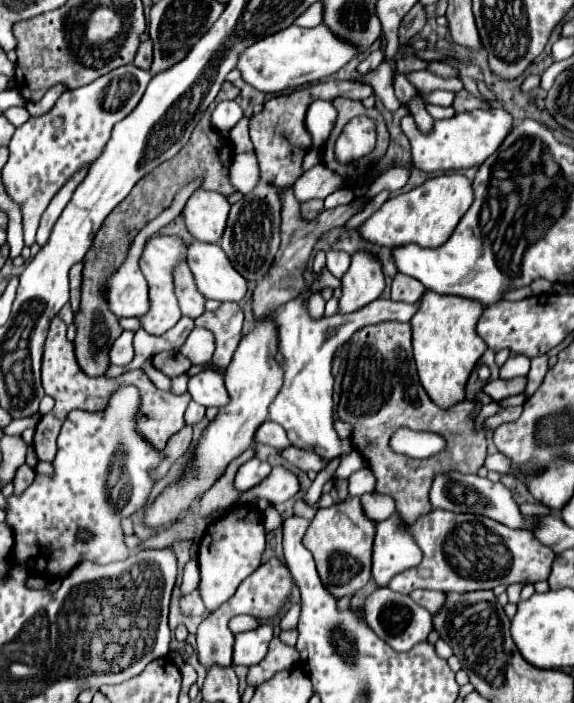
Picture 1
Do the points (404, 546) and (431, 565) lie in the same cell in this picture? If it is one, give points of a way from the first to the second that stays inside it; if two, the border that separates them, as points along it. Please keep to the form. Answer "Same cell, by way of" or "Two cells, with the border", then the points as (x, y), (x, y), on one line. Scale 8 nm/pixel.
Two cells, with the border (387, 586), (397, 573), (411, 567), (416, 567), (419, 565), (420, 560), (422, 560), (422, 551), (411, 535), (408, 534), (405, 528), (407, 525)

